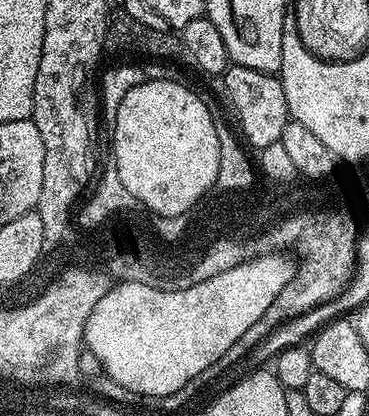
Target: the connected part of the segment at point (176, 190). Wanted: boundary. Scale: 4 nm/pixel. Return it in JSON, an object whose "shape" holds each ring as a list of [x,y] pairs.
{"shape":[[[145,78],[138,86],[134,86],[134,90],[130,90],[126,94],[126,98],[122,98],[122,102],[117,108],[116,121],[112,128],[114,129],[112,132],[112,144],[116,147],[114,165],[118,170],[118,178],[122,178],[122,186],[126,186],[126,190],[130,190],[130,194],[134,194],[134,197],[138,198],[138,202],[149,205],[153,210],[164,216],[176,216],[188,212],[204,199],[202,194],[203,188],[208,188],[208,183],[216,176],[216,146],[212,143],[210,121],[208,121],[208,115],[206,115],[209,109],[209,102],[207,103],[198,93],[191,92],[186,85],[179,84],[176,80],[152,80],[152,78]]]}

